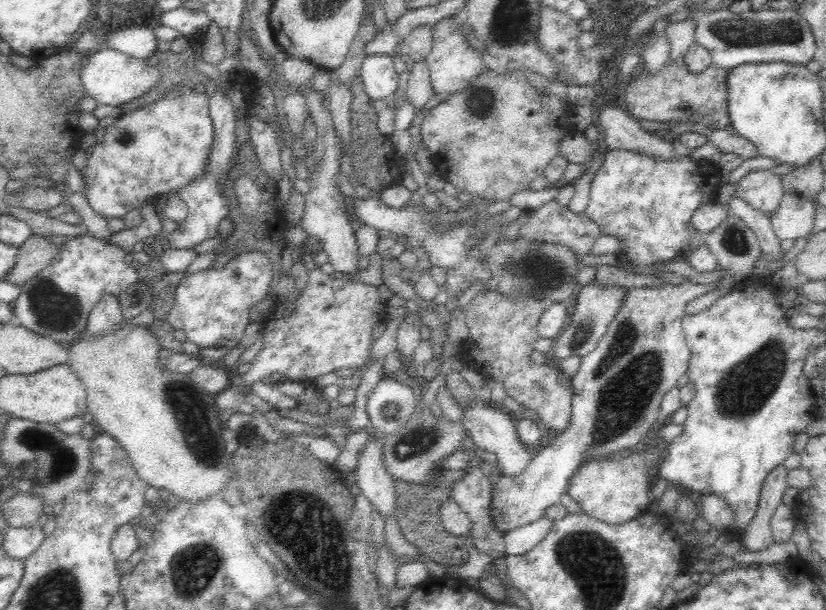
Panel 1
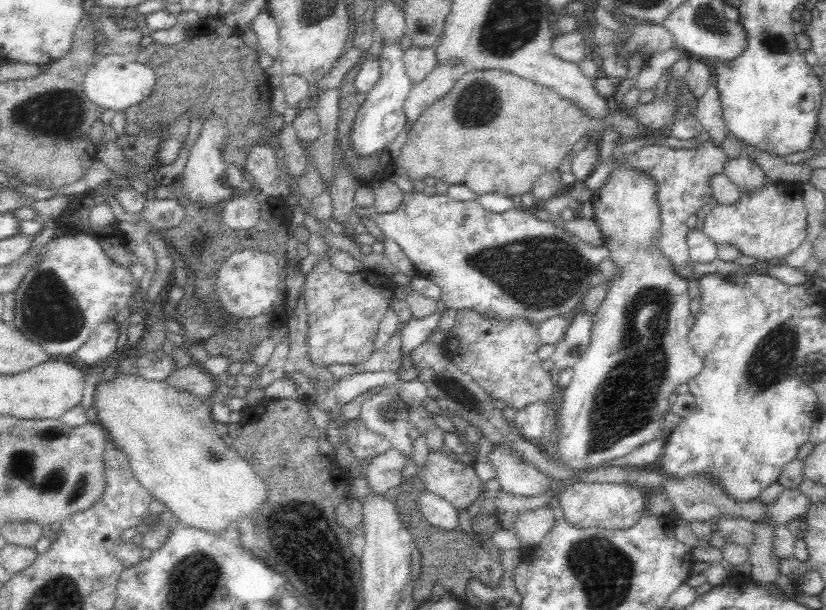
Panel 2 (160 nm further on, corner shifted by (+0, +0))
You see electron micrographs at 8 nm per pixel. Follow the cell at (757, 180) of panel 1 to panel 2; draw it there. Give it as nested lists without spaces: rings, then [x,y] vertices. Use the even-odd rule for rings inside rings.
[[[749,157],[728,159],[722,170],[740,190],[760,188],[766,180],[765,172]]]

